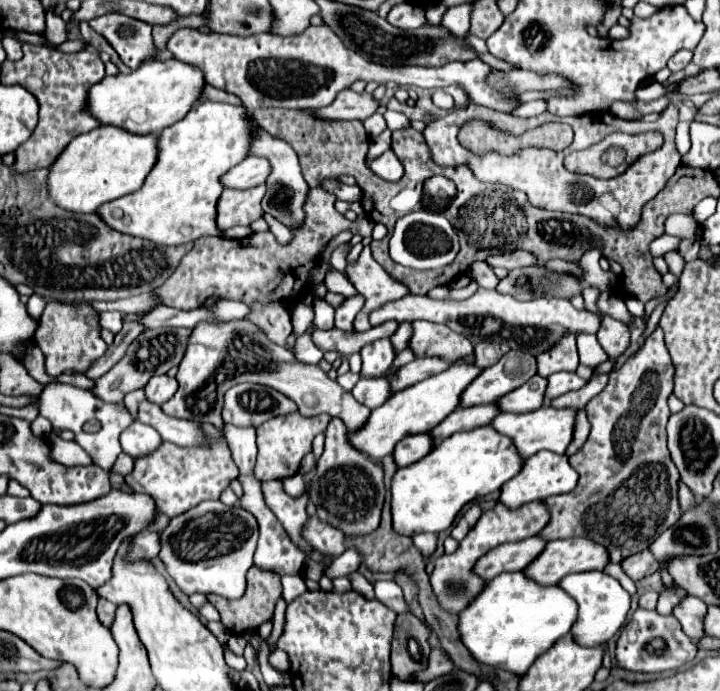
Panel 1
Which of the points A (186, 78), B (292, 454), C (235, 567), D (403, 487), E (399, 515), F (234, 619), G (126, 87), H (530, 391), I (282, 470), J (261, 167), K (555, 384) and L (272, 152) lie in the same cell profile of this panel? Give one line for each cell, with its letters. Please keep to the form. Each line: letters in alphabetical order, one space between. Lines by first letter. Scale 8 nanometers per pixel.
A G
B I
C
D E
F
H
J
K
L

